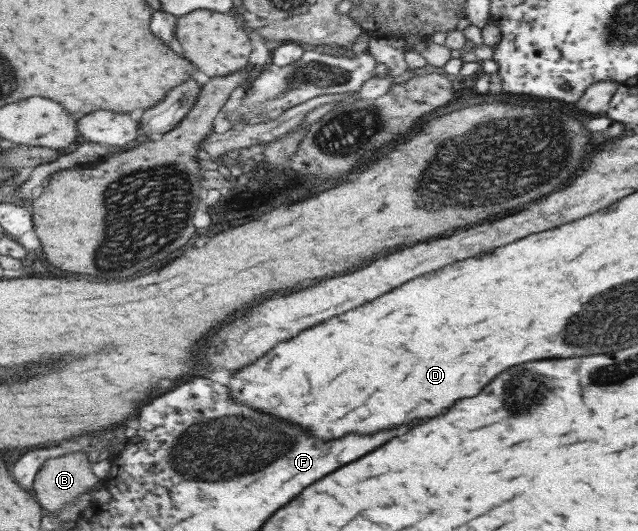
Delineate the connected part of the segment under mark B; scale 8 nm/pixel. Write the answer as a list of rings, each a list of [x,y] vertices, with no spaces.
[[[77,451],[77,453],[71,453],[71,455],[49,459],[45,463],[43,471],[39,471],[39,474],[37,474],[34,492],[37,499],[41,500],[41,505],[45,507],[47,513],[56,515],[63,510],[63,506],[75,502],[77,498],[83,497],[85,492],[99,486],[99,481],[102,481],[102,479],[93,475],[93,463],[91,463],[88,453]]]

